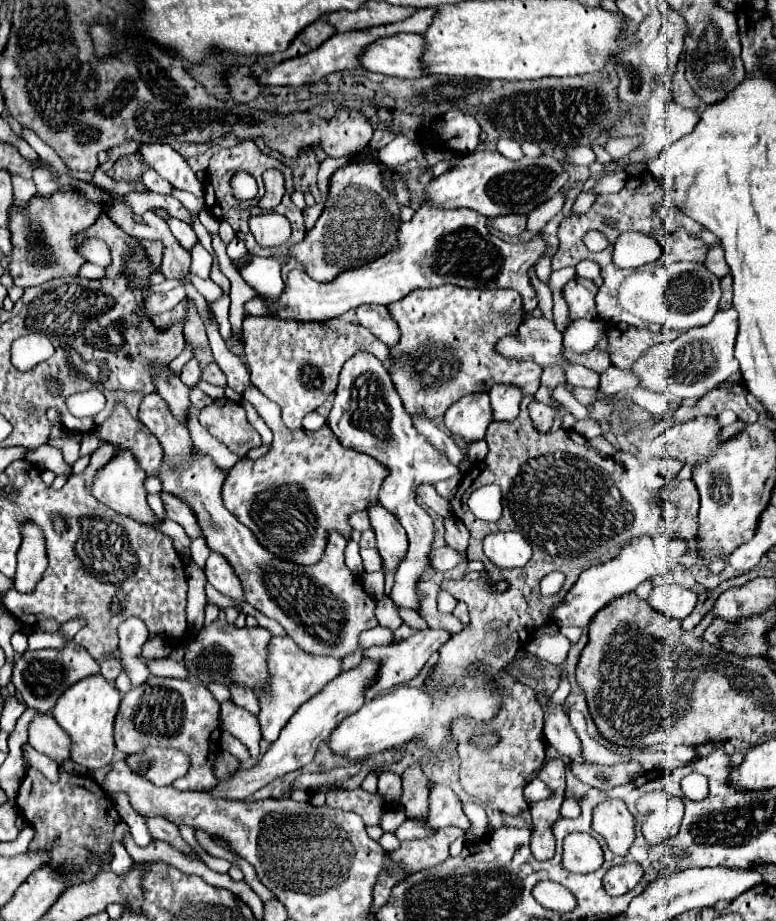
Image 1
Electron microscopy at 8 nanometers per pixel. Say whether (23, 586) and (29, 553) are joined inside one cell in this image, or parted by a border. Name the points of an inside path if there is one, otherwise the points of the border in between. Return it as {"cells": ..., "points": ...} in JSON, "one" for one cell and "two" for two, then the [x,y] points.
{"cells":"one","points":[[25,570]]}

